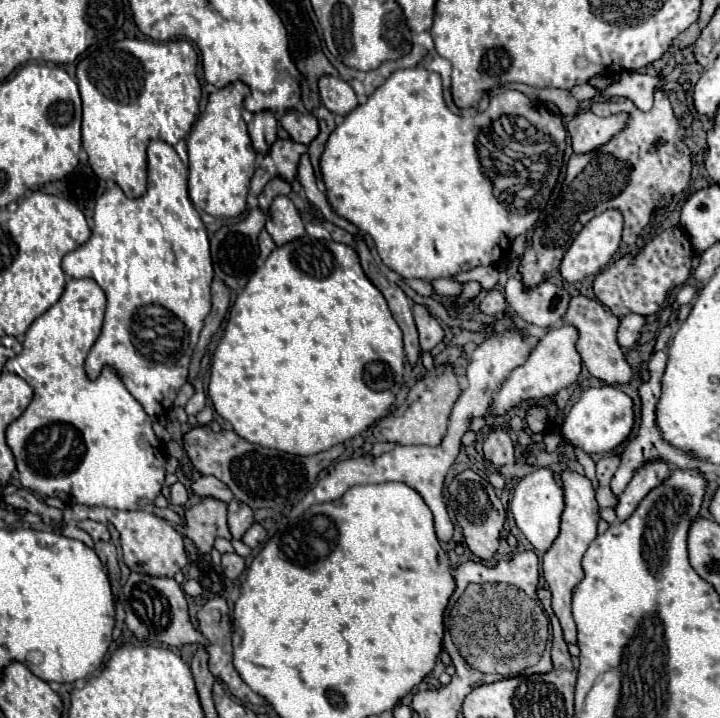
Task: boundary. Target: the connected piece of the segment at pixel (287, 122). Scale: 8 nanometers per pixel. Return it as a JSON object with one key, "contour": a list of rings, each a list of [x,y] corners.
{"contour":[[[300,109],[284,113],[282,127],[290,133],[290,137],[296,143],[302,143],[302,145],[310,145],[316,139],[316,135],[320,133],[316,117],[306,113],[306,111],[300,111]]]}

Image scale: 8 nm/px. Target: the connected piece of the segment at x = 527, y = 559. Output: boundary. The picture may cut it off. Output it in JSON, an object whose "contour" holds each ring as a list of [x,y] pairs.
{"contour":[[[524,551],[506,561],[506,583],[522,589],[526,595],[536,599],[538,587],[538,557],[534,551]]]}

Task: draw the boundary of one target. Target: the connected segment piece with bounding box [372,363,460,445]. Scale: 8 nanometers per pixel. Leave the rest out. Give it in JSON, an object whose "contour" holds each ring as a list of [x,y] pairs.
{"contour":[[[442,363],[426,375],[410,389],[406,401],[390,415],[382,417],[374,427],[372,433],[376,441],[394,441],[400,445],[438,445],[446,435],[450,409],[460,397],[458,377],[450,363]]]}

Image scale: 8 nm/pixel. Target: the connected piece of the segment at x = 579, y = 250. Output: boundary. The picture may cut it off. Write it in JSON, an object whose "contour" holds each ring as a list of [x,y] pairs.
{"contour":[[[606,209],[604,213],[590,219],[590,223],[582,227],[574,243],[570,245],[570,249],[564,253],[564,259],[560,265],[562,277],[566,281],[580,281],[588,275],[598,275],[610,263],[610,259],[614,257],[614,253],[622,243],[622,223],[624,223],[624,217],[618,209]]]}

